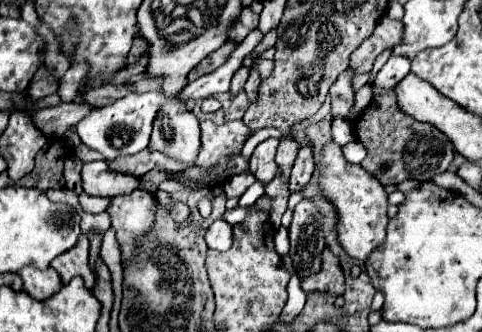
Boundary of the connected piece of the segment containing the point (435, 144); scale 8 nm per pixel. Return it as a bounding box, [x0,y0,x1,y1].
[354,87,452,185]

